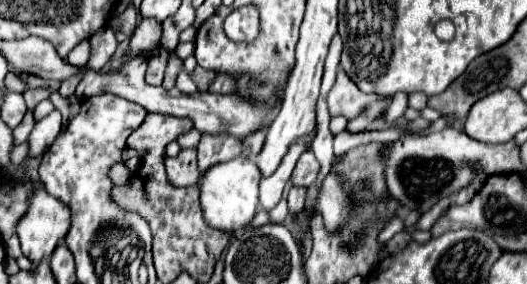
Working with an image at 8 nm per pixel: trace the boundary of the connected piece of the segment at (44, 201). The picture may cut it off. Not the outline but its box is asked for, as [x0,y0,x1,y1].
[17,185,71,263]

